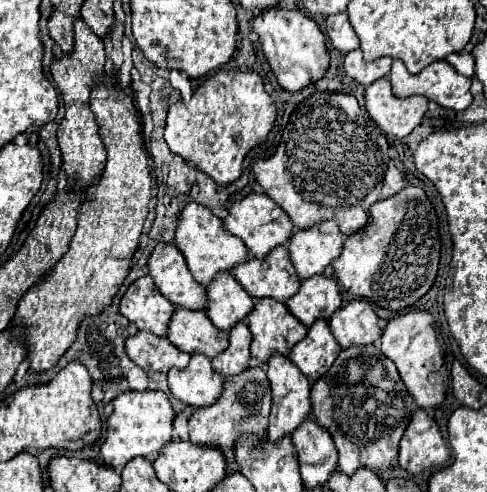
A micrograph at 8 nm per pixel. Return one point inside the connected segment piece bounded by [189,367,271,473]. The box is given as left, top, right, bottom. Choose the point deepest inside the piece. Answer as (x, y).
(244, 407)

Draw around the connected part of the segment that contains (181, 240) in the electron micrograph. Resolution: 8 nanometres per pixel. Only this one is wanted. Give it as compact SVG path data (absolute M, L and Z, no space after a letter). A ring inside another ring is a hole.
M189 203L177 221L177 231L175 231L175 245L177 249L185 255L187 265L191 275L201 283L209 285L217 273L221 271L231 271L233 267L241 265L247 261L247 247L243 241L223 229L223 223L203 205L199 203Z

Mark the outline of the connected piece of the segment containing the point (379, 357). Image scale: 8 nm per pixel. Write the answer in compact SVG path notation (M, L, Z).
M375 345L349 347L339 353L327 375L313 383L313 415L335 441L339 451L339 469L353 475L359 467L375 473L387 471L399 453L399 441L417 409L399 371Z

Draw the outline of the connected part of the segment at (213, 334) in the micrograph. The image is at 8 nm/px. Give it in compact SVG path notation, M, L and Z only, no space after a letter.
M183 307L175 309L167 339L179 351L201 353L209 359L223 353L229 345L229 333L219 331L205 311L183 311Z

